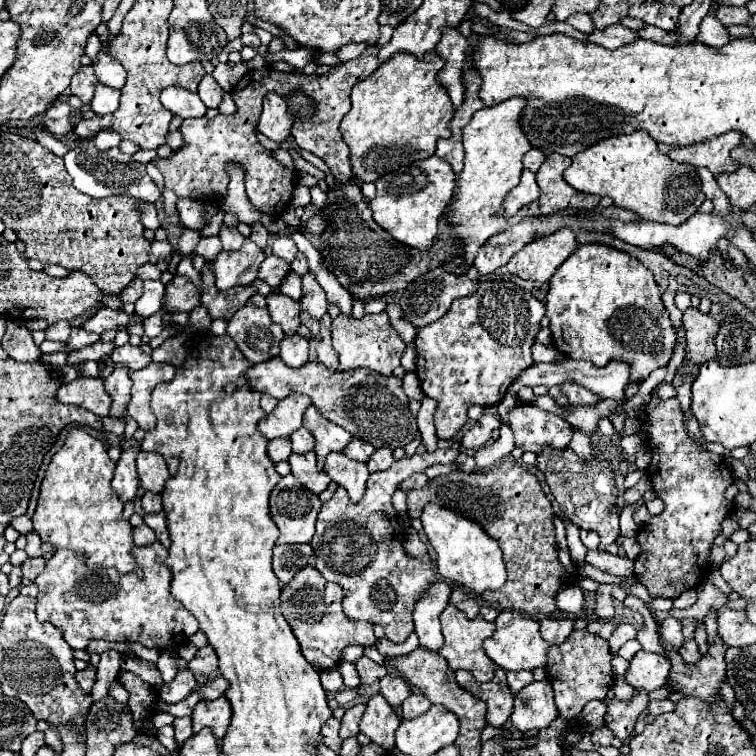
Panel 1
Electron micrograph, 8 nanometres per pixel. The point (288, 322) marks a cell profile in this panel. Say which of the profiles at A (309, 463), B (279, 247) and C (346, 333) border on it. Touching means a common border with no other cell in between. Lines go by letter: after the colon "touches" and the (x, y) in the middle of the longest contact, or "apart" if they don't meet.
A: apart
B: apart
C: apart

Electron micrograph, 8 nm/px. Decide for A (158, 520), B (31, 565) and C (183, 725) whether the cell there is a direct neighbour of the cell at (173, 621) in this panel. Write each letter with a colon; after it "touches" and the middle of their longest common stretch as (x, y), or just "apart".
A: touches (162, 544)
B: touches (40, 572)
C: apart

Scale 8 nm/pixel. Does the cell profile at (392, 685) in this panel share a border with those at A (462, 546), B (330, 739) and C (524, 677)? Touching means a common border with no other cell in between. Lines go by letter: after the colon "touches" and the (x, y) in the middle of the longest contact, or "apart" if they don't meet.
A: apart
B: apart
C: apart

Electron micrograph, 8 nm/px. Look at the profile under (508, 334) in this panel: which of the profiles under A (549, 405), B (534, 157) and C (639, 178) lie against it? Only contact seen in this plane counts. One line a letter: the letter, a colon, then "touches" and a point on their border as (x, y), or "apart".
A: apart
B: apart
C: apart

